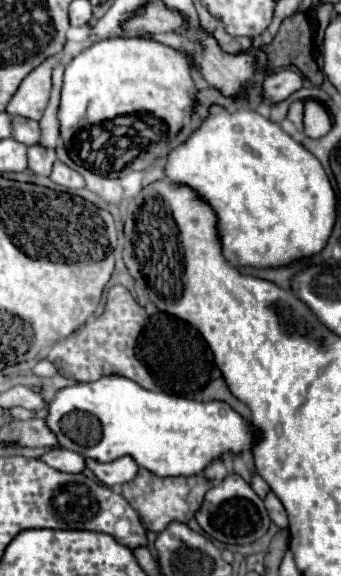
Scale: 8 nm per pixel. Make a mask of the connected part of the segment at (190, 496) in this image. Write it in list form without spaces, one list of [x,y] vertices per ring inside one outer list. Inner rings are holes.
[[[139,468],[135,480],[123,484],[121,494],[141,516],[147,530],[161,532],[171,522],[189,522],[195,516],[195,512],[199,510],[203,496],[211,486],[213,486],[213,482],[207,480],[203,474],[187,476],[187,478],[183,478],[183,476],[181,478],[159,478],[153,472]]]

